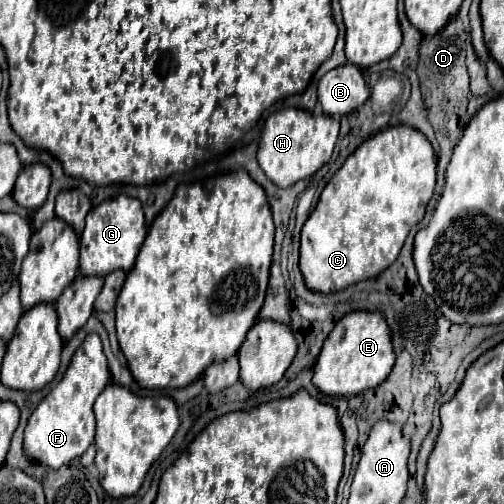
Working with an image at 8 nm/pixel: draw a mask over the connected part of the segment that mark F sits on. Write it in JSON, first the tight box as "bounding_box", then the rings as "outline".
{"bounding_box":[24,333,110,469],"outline":[[[90,333],[80,349],[74,353],[68,371],[60,379],[60,383],[40,401],[34,413],[28,419],[28,427],[24,431],[24,455],[30,461],[40,465],[48,465],[52,469],[60,469],[70,461],[78,459],[94,441],[94,411],[92,405],[102,389],[110,381],[108,361],[102,351],[102,341],[96,333]]]}

